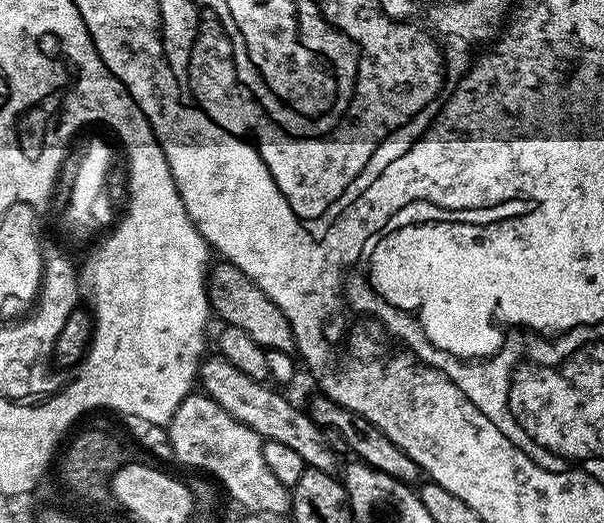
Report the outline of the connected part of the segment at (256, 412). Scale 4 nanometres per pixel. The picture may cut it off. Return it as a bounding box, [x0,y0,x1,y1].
[199,353,339,475]

